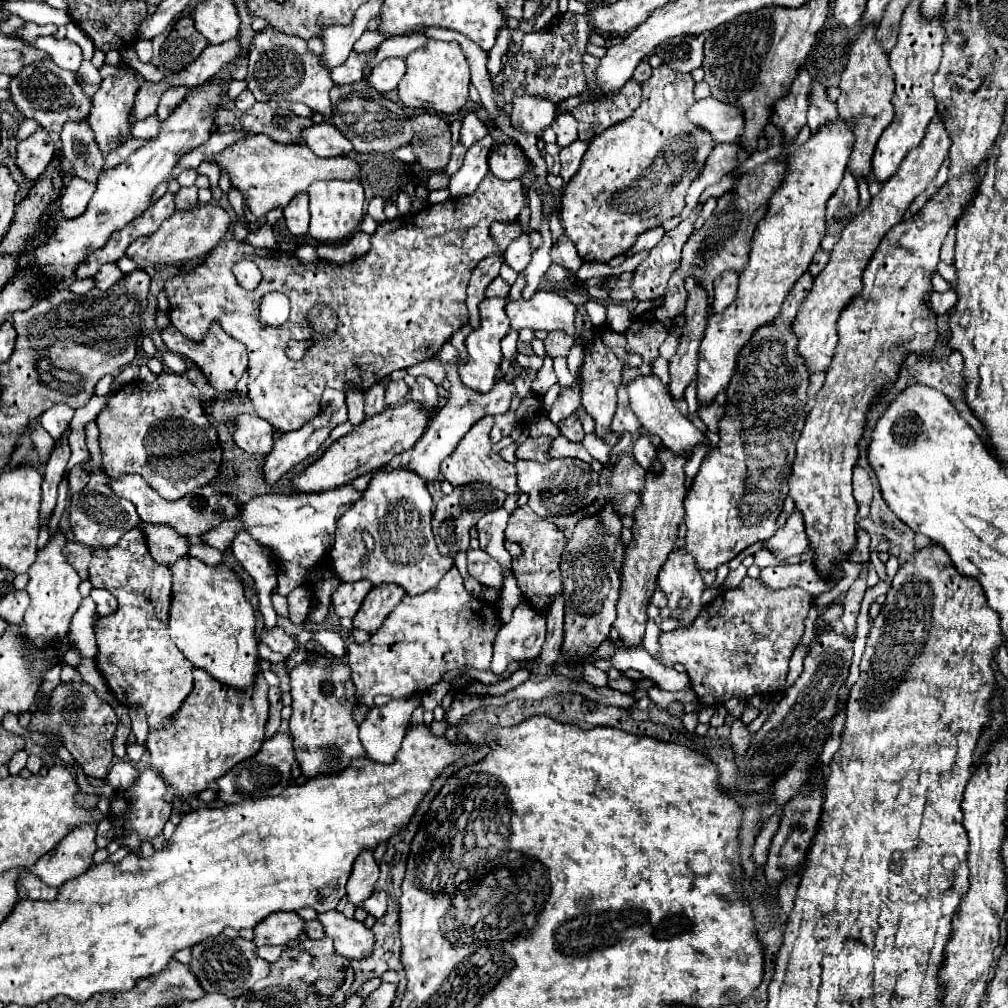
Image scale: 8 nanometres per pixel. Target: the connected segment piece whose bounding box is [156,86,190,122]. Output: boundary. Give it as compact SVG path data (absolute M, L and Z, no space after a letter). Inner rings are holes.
M172 86L162 94L158 110L156 110L156 116L160 122L164 122L172 114L172 110L182 102L182 98L188 94L188 90L190 90L188 86Z

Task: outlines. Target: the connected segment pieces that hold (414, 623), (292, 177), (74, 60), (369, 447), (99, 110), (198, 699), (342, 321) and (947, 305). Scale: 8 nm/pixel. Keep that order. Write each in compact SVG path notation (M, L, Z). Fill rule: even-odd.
M452 566L436 588L424 594L404 596L384 624L370 634L368 642L352 642L348 646L348 666L356 686L356 698L360 704L370 706L378 694L394 700L422 694L452 670L490 670L492 644L498 630L500 618L496 612L466 592L462 576Z
M264 134L246 136L234 142L214 160L226 168L232 178L232 186L242 192L250 212L258 218L266 216L272 208L288 206L298 192L306 192L316 180L360 180L360 164L354 158L316 158L316 154L312 154L312 150L308 150L304 144L282 146Z
M42 36L42 38L36 38L34 46L38 50L46 50L52 60L64 68L64 70L72 70L72 72L78 72L80 64L82 64L82 50L76 42L68 40L68 38L54 38L54 36Z
M408 400L396 408L386 408L382 414L376 414L372 418L366 418L360 426L354 426L354 430L340 440L332 442L332 446L306 470L296 474L290 482L298 492L310 494L310 492L324 492L332 490L334 486L342 486L352 482L354 478L362 474L370 474L384 464L388 464L396 454L412 448L416 440L422 436L422 430L428 426L430 412L426 412L416 402Z
M122 68L116 76L110 76L106 80L102 80L98 92L92 98L92 110L90 116L86 118L92 132L94 132L94 140L102 152L102 156L108 156L116 146L124 144L130 136L130 114L132 114L132 106L134 106L134 98L138 92L140 84L136 80L136 70L128 70Z
M194 670L192 694L180 706L180 714L172 722L164 722L160 730L150 730L146 750L154 770L164 774L164 780L176 790L178 798L188 800L198 792L210 788L214 780L224 776L236 762L252 758L264 742L264 726L268 720L268 684L262 674L254 690L238 692L222 686L204 670Z
M488 172L486 178L470 196L450 198L442 204L432 204L420 210L418 214L404 214L394 220L382 222L372 236L370 252L344 266L326 260L306 266L294 254L288 252L276 254L274 250L266 252L266 248L254 248L248 242L226 238L198 266L194 266L188 272L182 268L176 276L166 278L164 292L170 302L168 316L170 322L194 342L200 342L208 334L210 326L216 322L222 326L226 334L246 344L250 360L248 394L252 398L256 414L268 420L278 432L296 430L318 414L324 388L332 386L336 390L344 390L344 384L352 382L358 388L366 390L372 384L380 382L384 376L392 374L394 370L408 368L422 360L434 358L442 344L448 342L454 332L468 324L466 286L470 274L480 260L498 252L498 242L490 236L490 226L498 220L518 220L518 214L524 206L526 194L522 190L520 180L504 182ZM244 258L256 260L262 272L262 282L252 292L240 288L232 272L232 266ZM274 290L286 294L292 304L290 316L282 326L266 326L258 318L260 298L266 292ZM316 304L330 306L336 312L340 332L328 336L316 334L316 330L313 330L312 324L308 322L308 312ZM306 339L313 340L313 344L306 350L306 356L302 360L292 360L286 356L286 346L290 340L306 341Z
M954 290L932 292L932 294L930 294L930 308L932 308L936 314L946 314L954 304L956 304L956 292L954 292Z

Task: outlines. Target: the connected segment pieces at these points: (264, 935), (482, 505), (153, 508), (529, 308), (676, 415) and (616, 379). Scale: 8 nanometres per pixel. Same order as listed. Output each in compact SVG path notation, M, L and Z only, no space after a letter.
M276 912L264 918L254 928L254 944L264 946L264 944L274 944L274 946L284 946L290 940L296 940L304 932L304 918L300 918L296 912Z
M472 482L466 486L456 486L452 494L444 496L434 510L432 516L432 530L436 538L436 546L440 554L454 558L460 550L468 550L468 540L470 540L470 528L476 526L478 518L482 518L486 512L492 508L500 508L504 504L506 494L496 490L494 486L488 486L484 482Z
M122 476L118 480L112 480L112 490L116 494L120 494L122 498L134 502L136 510L138 510L138 516L142 518L142 522L148 522L148 524L168 524L172 526L180 536L204 536L210 528L218 526L220 522L224 522L226 518L234 518L236 512L238 512L238 506L228 498L228 496L222 496L220 492L214 490L214 486L206 484L206 486L200 486L196 488L192 494L180 498L180 500L164 500L160 498L146 482L144 478L140 476Z
M536 292L530 300L514 300L506 304L510 326L518 332L522 328L566 332L576 336L576 306L556 292Z
M650 374L650 376L638 376L628 388L628 396L630 396L630 408L634 410L634 414L640 418L640 424L662 438L662 444L672 450L674 454L678 456L684 456L688 458L688 454L692 454L692 450L696 448L696 444L700 442L702 438L702 432L696 430L696 426L684 418L678 408L674 406L672 402L672 396L668 394L668 388L660 382L660 378L656 374Z
M608 326L594 328L594 340L584 350L580 392L582 392L582 406L596 422L594 434L608 446L616 446L620 442L620 436L612 434L610 424L612 424L612 416L616 412L616 390L622 382L622 370L624 370L624 366L636 368L640 364L642 364L642 358L638 354L626 352L626 338L622 334L614 334L614 330Z

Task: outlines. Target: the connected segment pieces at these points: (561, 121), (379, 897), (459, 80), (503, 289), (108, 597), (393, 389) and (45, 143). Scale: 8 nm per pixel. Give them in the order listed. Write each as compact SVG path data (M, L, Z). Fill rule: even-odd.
M560 112L554 122L552 122L552 130L556 132L556 142L560 148L572 144L574 140L578 140L578 130L576 130L576 120L570 112Z
M376 890L368 900L364 900L362 906L374 918L382 918L382 914L386 912L386 892L384 890Z
M430 40L424 48L418 48L406 56L406 74L398 84L398 98L404 106L422 108L438 114L454 114L468 100L470 70L458 42Z
M498 276L498 278L486 288L486 298L494 298L494 296L496 296L496 298L504 298L504 300L506 300L506 298L508 298L508 292L510 292L510 286Z
M92 588L90 596L96 602L96 610L98 610L100 616L110 616L110 614L114 614L118 610L118 602L116 602L116 598L108 590Z
M392 380L386 388L386 404L396 404L396 402L402 402L406 396L408 396L408 386L404 380Z
M38 128L34 134L30 134L26 140L18 144L16 164L20 166L26 178L36 180L54 158L54 152L56 152L54 140L44 128Z

